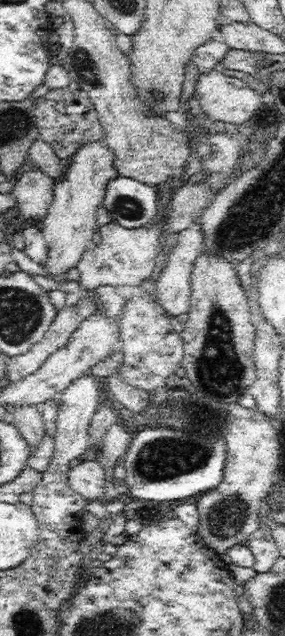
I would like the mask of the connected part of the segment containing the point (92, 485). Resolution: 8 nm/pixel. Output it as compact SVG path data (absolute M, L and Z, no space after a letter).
M91 460L82 461L68 475L70 487L88 501L98 500L103 496L106 479L102 465Z

